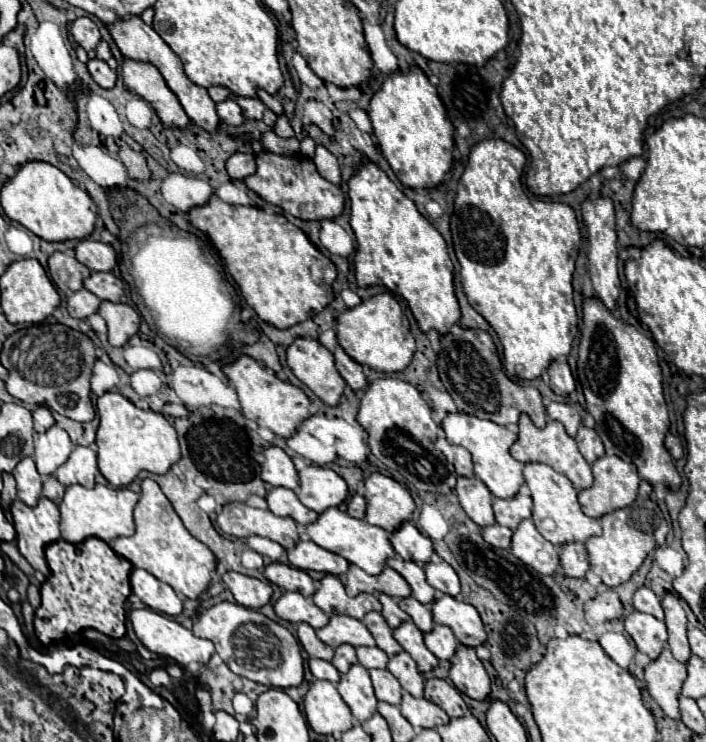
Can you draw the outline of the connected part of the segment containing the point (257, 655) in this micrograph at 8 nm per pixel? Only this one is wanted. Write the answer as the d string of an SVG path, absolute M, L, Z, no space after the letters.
M219 602L199 614L193 624L193 634L211 640L221 660L243 678L273 688L299 686L303 682L303 656L297 638L287 628L253 608L233 602Z

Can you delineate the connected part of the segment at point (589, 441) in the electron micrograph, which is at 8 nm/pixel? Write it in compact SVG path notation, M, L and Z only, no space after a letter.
M581 426L579 428L579 434L575 436L575 442L579 446L579 452L583 454L583 458L593 464L595 460L599 460L599 456L605 456L605 448L603 448L603 442L599 438L599 434L591 428L585 428Z

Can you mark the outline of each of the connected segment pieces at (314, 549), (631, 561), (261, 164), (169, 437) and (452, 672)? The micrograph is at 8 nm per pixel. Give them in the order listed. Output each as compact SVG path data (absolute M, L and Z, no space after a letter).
M299 540L295 548L289 550L289 562L301 570L319 570L335 576L345 574L349 568L349 562L343 556L333 554L311 540Z
M637 498L635 504L629 508L621 508L603 516L601 526L603 526L603 534L599 538L589 538L585 546L589 550L591 570L607 586L625 584L639 570L647 554L653 548L665 544L665 536L669 530L659 506L651 500L641 500L641 498Z
M267 150L257 154L257 172L253 176L247 176L245 184L249 190L259 194L265 202L283 208L287 214L301 218L301 220L315 220L315 222L333 220L345 208L345 196L343 196L341 188L323 180L323 176L319 176L313 160L305 158L301 154L291 156L291 158L279 156L279 154L267 152Z
M105 392L97 398L99 430L97 430L97 464L101 474L113 486L127 486L141 470L153 474L167 474L181 458L179 438L175 428L163 414L141 410L119 392Z
M459 644L451 668L449 668L449 678L453 680L455 688L465 692L471 698L485 700L491 690L491 680L485 672L483 662L479 660L475 648L467 648L465 644Z

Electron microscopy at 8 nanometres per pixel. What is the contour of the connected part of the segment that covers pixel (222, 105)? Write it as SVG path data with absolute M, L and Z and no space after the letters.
M227 98L217 104L217 114L227 126L241 126L243 124L243 110L235 102L235 98Z

